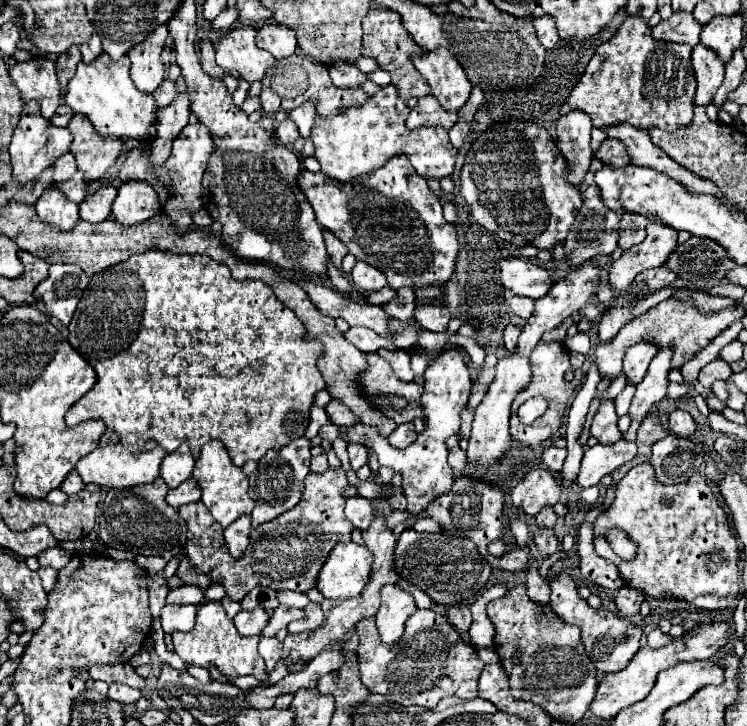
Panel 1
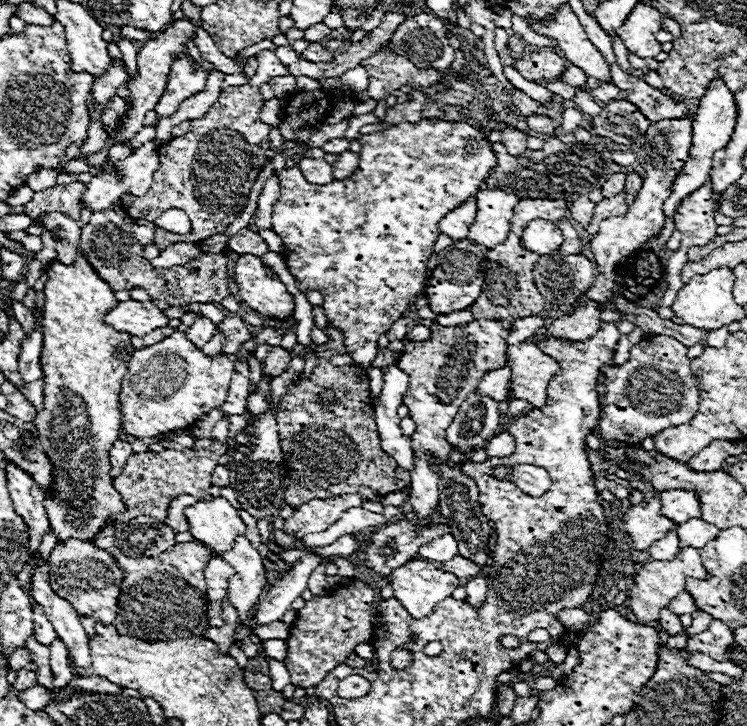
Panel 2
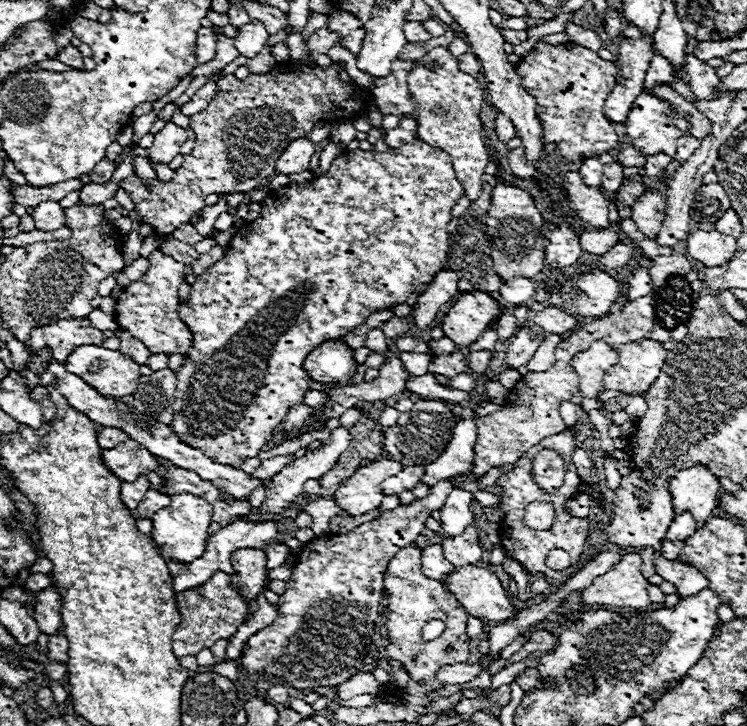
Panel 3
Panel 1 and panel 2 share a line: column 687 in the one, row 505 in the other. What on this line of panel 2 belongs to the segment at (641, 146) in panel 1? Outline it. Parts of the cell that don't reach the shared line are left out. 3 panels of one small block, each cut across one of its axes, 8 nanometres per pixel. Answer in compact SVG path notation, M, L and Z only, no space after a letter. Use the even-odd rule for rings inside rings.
M182 494L176 496L170 506L168 506L168 516L166 516L166 524L174 530L174 532L188 532L188 520L184 516L184 508L188 504L196 504L196 498L190 494Z

